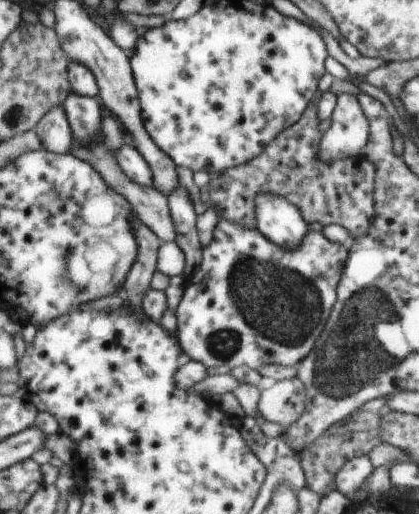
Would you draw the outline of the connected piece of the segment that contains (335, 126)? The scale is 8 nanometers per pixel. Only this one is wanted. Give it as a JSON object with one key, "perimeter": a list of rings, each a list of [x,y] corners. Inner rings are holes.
{"perimeter":[[[343,94],[337,98],[331,127],[325,131],[318,149],[318,159],[327,164],[334,160],[363,156],[370,137],[369,119],[358,97]]]}

